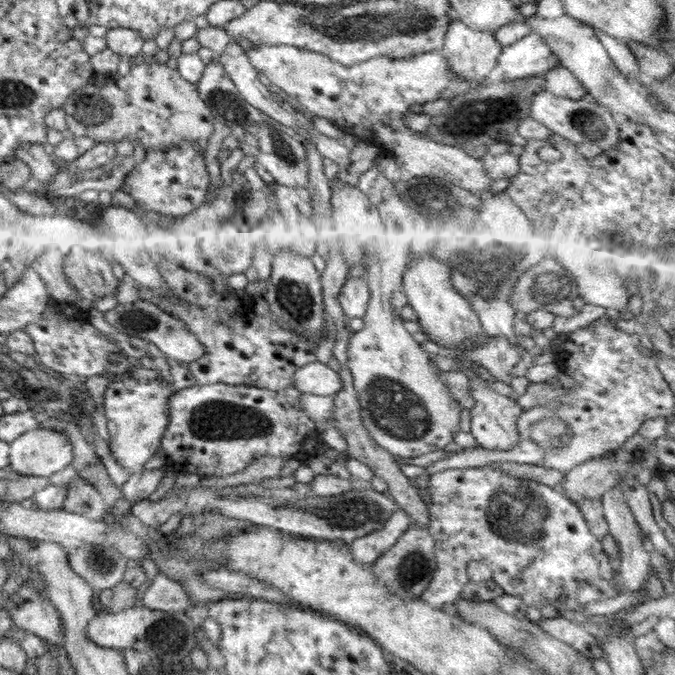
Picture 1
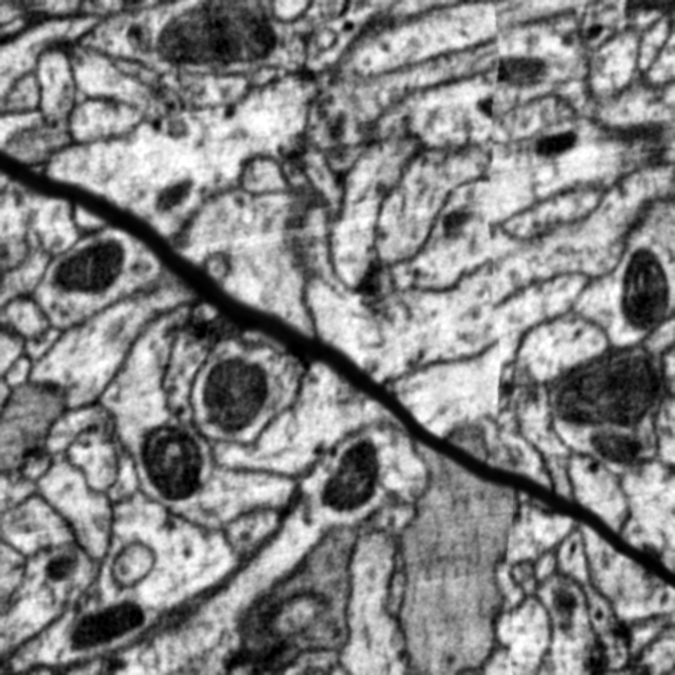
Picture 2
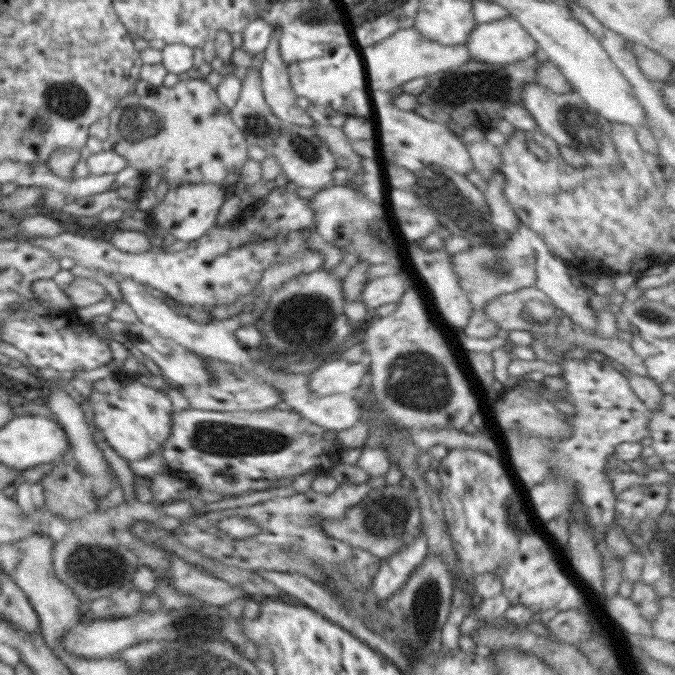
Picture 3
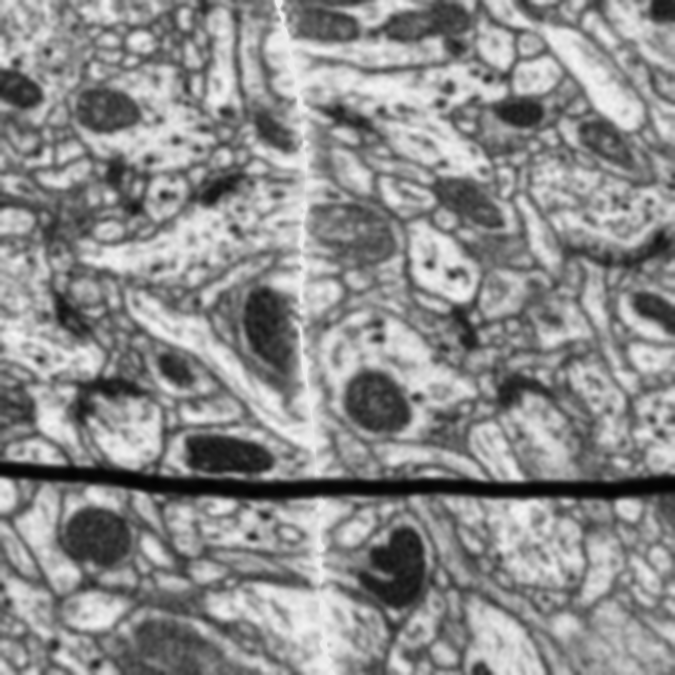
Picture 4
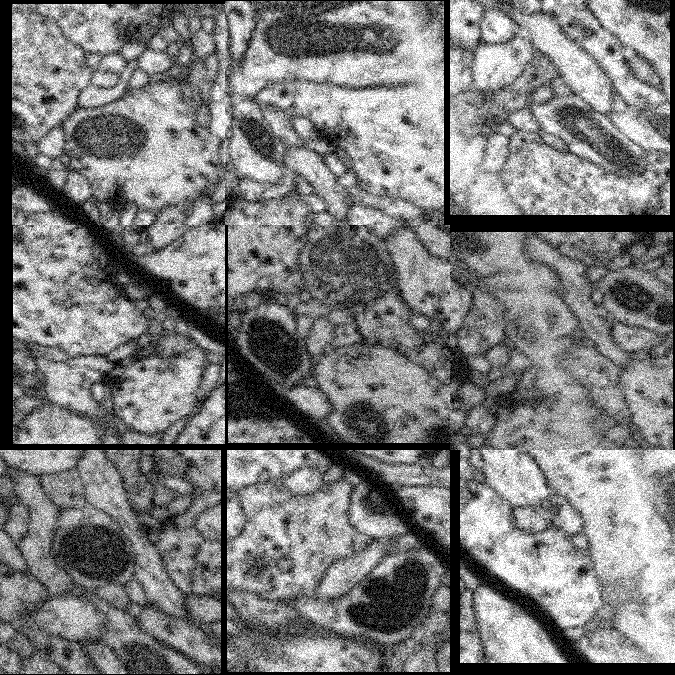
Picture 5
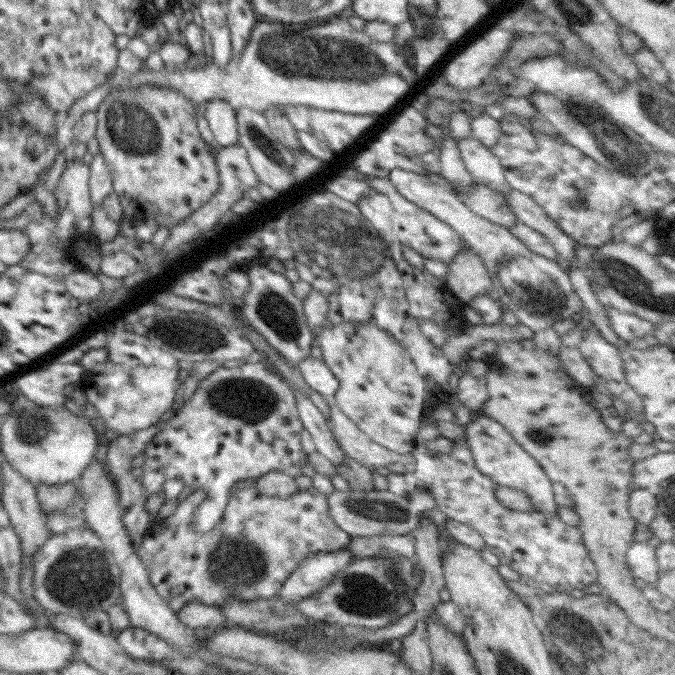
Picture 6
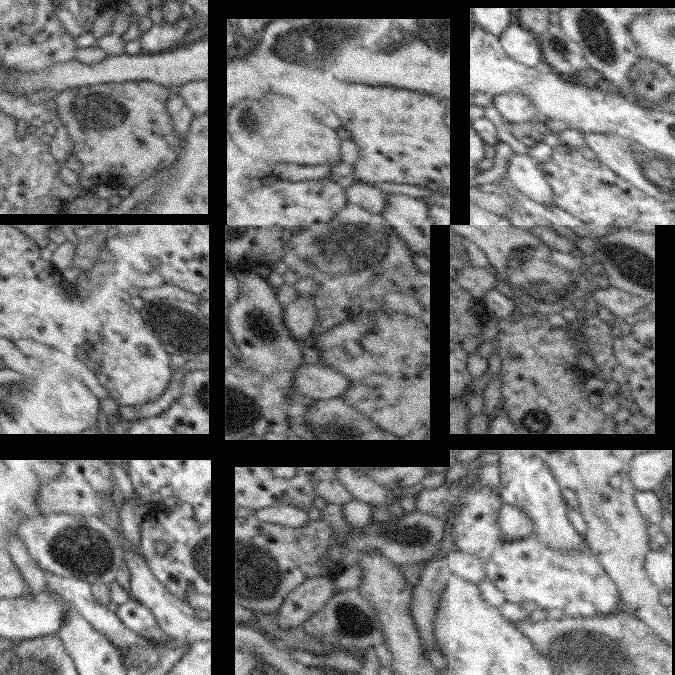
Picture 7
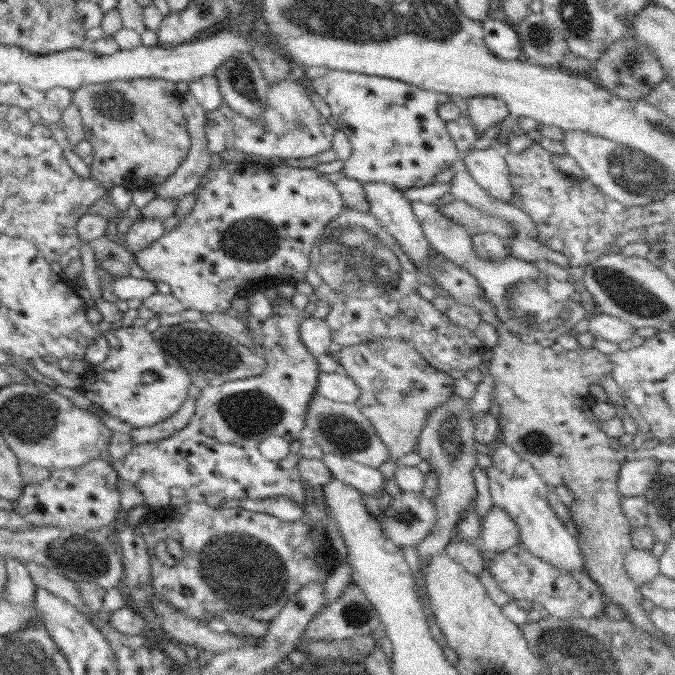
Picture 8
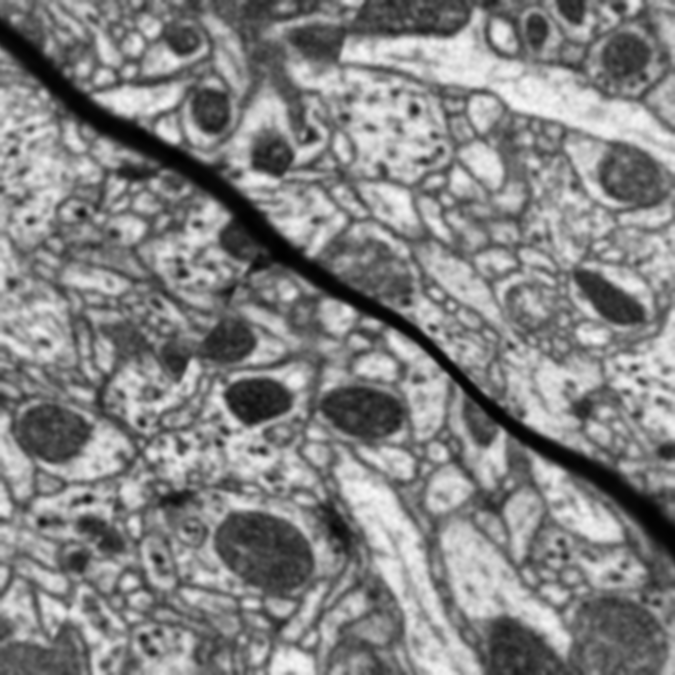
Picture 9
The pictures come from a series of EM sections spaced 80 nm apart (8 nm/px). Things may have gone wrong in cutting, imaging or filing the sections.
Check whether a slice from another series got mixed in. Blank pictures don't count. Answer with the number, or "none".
2

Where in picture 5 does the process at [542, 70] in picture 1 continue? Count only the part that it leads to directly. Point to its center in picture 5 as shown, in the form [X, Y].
[494, 65]

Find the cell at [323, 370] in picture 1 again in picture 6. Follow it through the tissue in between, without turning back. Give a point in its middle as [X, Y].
[318, 375]

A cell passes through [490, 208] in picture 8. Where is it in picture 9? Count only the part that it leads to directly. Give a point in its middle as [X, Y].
[461, 183]

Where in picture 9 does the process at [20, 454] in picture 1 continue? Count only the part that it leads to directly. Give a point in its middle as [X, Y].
[77, 446]

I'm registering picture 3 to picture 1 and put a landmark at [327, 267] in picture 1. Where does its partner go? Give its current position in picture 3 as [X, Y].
[354, 263]

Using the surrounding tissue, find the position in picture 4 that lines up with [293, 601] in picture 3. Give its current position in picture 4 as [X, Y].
[267, 570]

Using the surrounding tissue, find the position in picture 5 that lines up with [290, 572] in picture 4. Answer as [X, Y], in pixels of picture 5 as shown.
[280, 610]

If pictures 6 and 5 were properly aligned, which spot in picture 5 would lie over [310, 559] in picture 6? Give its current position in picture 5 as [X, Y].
[329, 568]

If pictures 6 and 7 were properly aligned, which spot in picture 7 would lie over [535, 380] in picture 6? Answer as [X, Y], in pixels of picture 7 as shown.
[541, 362]

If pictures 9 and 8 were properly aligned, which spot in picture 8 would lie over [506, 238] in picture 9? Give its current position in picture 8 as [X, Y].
[506, 235]

